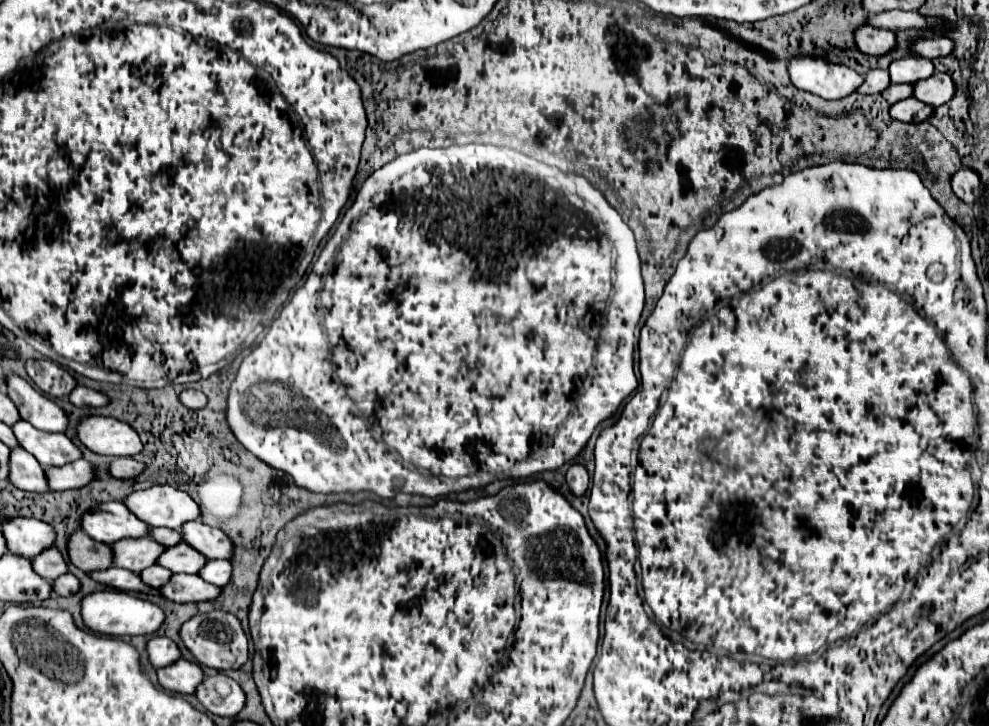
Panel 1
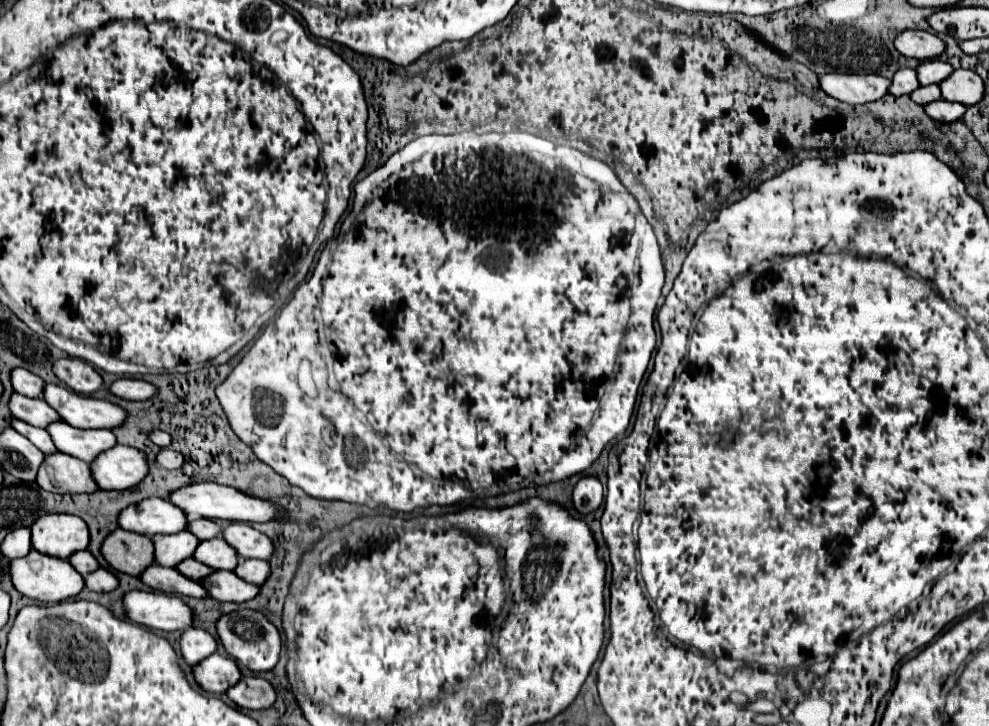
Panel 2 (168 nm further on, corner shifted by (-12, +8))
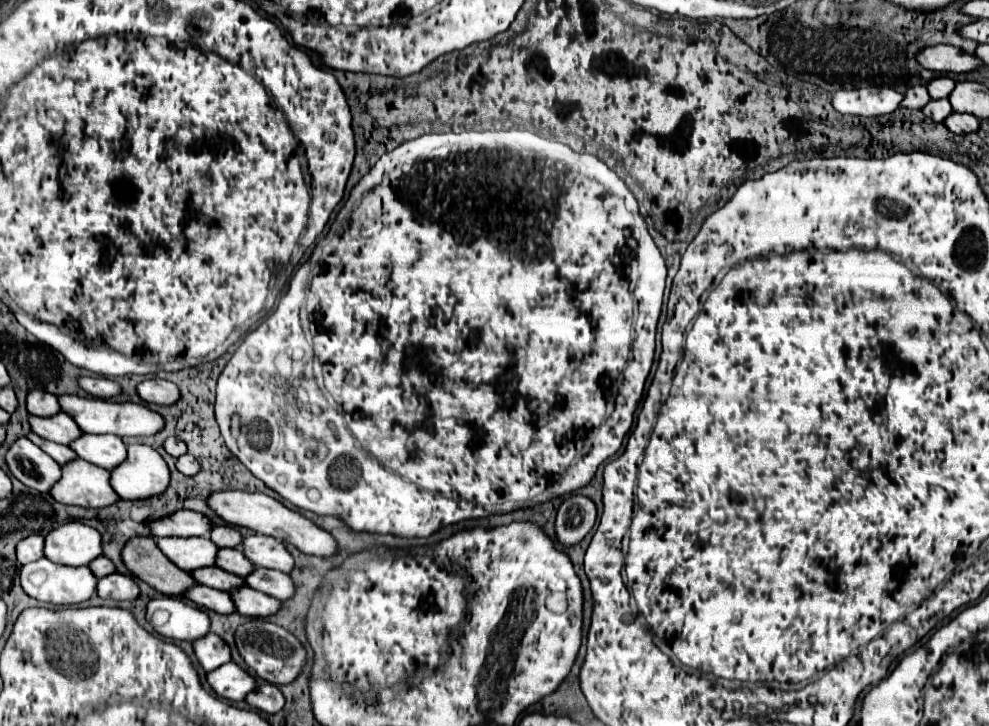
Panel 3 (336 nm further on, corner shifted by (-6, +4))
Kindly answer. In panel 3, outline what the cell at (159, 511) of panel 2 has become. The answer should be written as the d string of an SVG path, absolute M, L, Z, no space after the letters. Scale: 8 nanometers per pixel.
M176 510L170 516L152 520L146 524L150 528L152 538L162 536L206 536L210 532L212 522L198 512L192 510Z

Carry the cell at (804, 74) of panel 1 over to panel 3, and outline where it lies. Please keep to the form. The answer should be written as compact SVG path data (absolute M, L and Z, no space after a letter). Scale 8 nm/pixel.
M858 88L858 90L836 90L832 94L832 106L840 114L854 116L882 116L892 114L902 100L902 94L890 88Z

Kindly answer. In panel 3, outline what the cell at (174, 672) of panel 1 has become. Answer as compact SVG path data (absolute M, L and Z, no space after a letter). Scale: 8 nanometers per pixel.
M228 662L222 668L208 672L206 680L220 698L226 698L226 700L232 700L232 702L244 700L244 696L256 688L254 678L248 676L234 662Z

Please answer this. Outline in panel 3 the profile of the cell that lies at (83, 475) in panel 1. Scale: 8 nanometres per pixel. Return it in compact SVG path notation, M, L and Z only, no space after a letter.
M128 446L126 460L110 472L110 486L124 500L144 500L162 494L170 482L170 470L162 456L150 448Z

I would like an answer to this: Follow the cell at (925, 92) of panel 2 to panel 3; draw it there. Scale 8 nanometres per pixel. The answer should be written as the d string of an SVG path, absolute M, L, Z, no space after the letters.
M946 98L942 100L930 100L924 108L922 108L922 114L926 114L928 118L932 118L934 122L944 122L944 118L948 114L952 114L952 106Z

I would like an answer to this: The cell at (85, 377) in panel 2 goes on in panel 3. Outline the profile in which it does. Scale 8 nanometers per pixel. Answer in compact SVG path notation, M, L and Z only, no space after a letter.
M80 376L78 378L78 386L96 396L96 398L112 398L116 394L120 394L120 386L108 378L92 378L92 376Z

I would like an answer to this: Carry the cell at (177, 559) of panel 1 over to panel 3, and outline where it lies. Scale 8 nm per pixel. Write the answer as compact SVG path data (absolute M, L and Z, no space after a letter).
M220 548L216 566L222 570L230 570L232 574L238 574L240 578L250 574L254 568L238 548Z

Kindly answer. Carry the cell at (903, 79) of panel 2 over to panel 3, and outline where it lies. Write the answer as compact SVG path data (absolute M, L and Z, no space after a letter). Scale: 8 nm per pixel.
M912 86L910 90L906 90L904 100L900 102L900 106L906 106L906 108L922 108L926 102L930 102L930 96L928 96L926 86Z

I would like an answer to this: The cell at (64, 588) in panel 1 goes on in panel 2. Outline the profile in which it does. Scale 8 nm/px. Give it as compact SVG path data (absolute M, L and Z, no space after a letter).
M96 570L96 574L86 574L86 588L94 592L112 592L118 588L118 578L110 570Z

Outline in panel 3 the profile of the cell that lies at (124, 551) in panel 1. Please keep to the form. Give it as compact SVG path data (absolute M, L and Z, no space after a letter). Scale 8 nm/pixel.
M206 536L198 538L158 538L158 548L170 562L176 562L180 570L196 570L202 566L214 566L218 546Z

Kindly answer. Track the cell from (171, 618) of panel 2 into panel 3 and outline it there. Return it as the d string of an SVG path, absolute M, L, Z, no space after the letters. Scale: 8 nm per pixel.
M154 598L146 604L146 620L152 628L172 640L196 640L210 632L206 612L186 604L180 598Z

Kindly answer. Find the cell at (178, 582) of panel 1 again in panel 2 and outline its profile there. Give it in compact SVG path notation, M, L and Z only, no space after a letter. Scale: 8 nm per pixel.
M220 570L212 574L212 578L204 580L204 586L208 586L208 594L220 602L250 602L260 594L260 586L248 584L246 580L238 578L234 572Z

